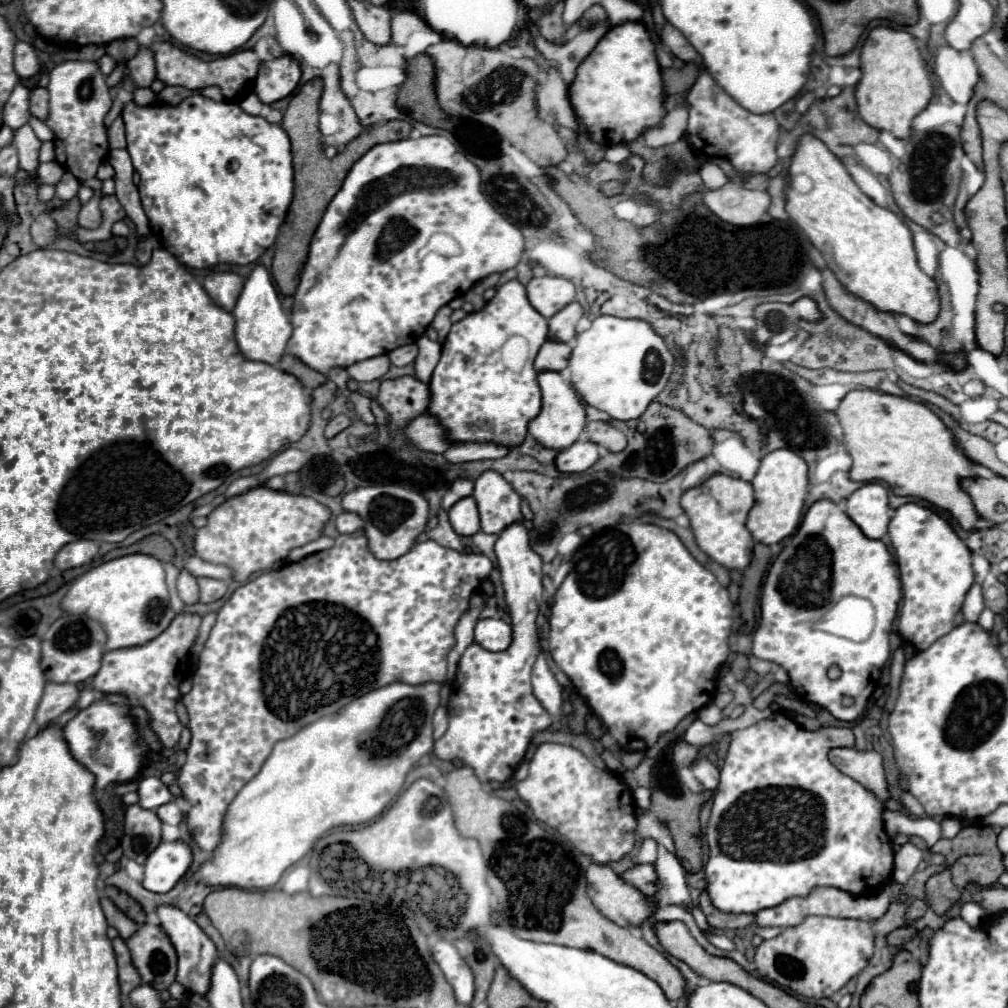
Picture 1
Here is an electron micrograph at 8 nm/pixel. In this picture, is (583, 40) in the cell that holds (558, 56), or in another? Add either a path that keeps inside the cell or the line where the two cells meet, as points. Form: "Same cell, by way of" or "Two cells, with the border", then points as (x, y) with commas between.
Same cell, by way of (570, 47)

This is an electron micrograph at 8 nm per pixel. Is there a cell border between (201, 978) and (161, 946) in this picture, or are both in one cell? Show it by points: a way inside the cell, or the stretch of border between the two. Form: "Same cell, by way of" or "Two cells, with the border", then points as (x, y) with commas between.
Two cells, with the border (158, 923), (163, 927), (163, 930), (169, 936), (177, 951), (178, 970), (176, 981)

